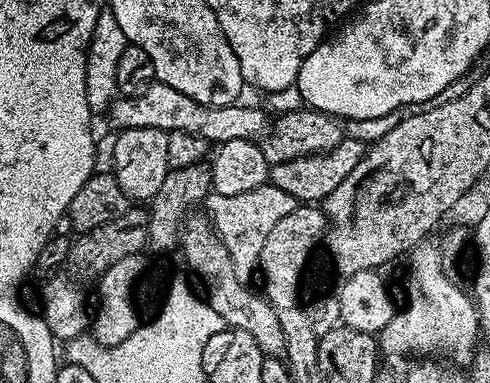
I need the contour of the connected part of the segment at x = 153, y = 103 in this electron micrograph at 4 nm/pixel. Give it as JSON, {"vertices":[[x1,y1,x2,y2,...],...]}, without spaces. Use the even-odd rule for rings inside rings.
{"vertices":[[153,80,144,88,143,93,136,97,121,96,113,100,106,110,106,117,112,120,113,130,137,129,138,127,154,127,170,134,174,131,189,133,201,137,209,143,219,143,230,139,246,139,256,141,263,138,270,129,270,117,252,105,237,103,226,107,203,105,190,95,182,95,182,91,174,91,174,87,163,85,161,81]]}

